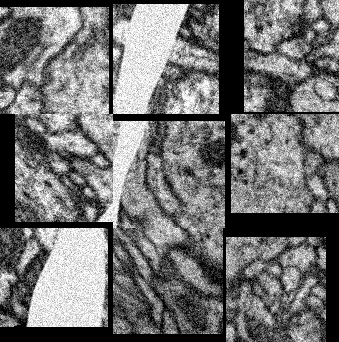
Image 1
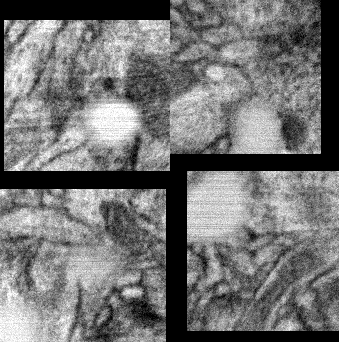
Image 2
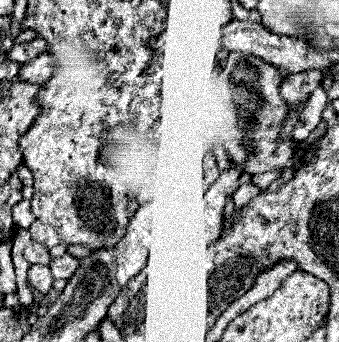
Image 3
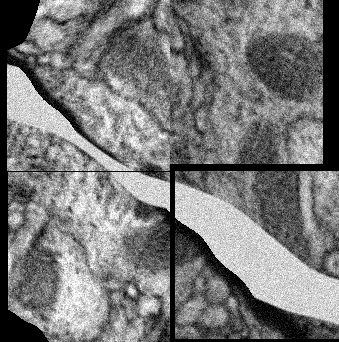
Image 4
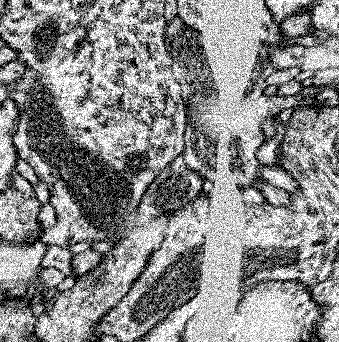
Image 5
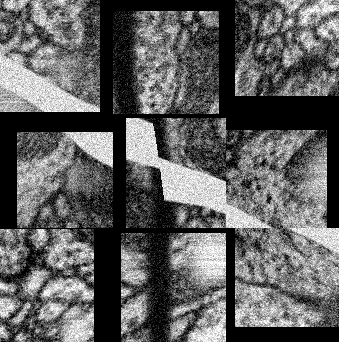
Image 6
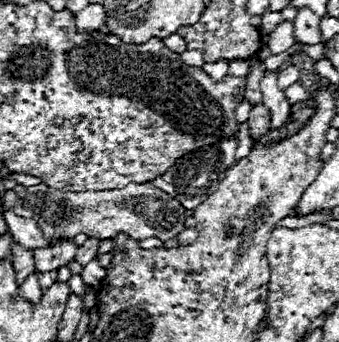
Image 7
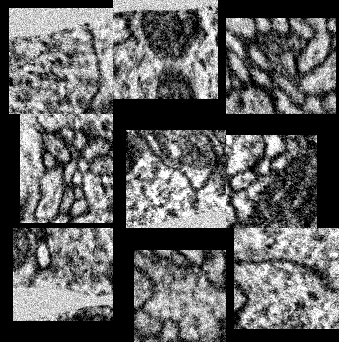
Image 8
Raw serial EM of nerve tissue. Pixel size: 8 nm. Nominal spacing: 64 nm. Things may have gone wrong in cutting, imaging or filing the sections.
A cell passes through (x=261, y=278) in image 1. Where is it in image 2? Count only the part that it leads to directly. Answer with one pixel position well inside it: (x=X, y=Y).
(x=270, y=254)

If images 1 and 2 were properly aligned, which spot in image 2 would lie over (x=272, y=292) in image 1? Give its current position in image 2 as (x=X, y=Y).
(x=256, y=268)

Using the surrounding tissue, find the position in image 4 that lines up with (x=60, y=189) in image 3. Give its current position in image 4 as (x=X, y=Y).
(x=145, y=263)

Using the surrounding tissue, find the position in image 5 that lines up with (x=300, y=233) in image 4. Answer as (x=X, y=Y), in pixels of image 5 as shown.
(x=161, y=324)

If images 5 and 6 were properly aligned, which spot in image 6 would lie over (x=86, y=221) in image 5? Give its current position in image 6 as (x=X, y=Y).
(x=87, y=245)

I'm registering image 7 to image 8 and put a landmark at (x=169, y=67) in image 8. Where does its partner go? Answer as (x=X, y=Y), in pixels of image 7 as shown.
(x=49, y=58)

